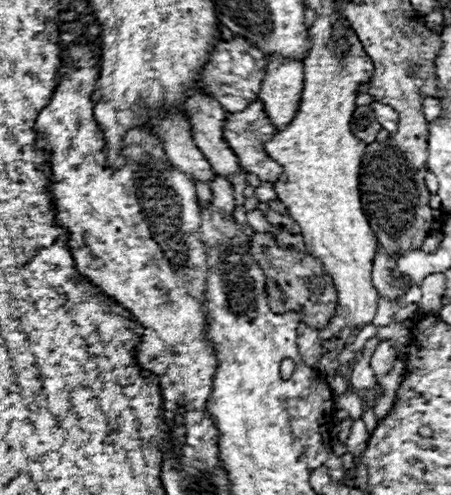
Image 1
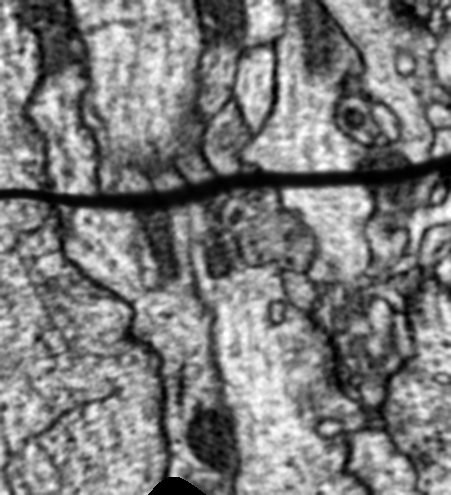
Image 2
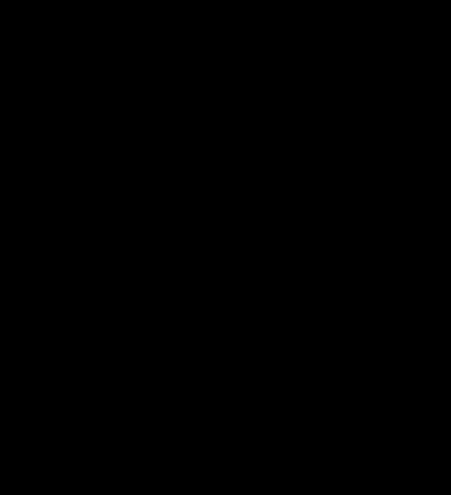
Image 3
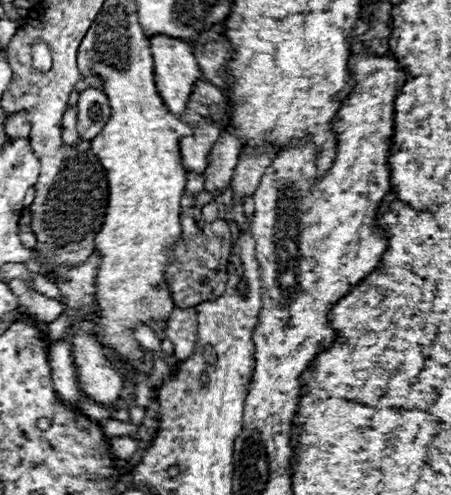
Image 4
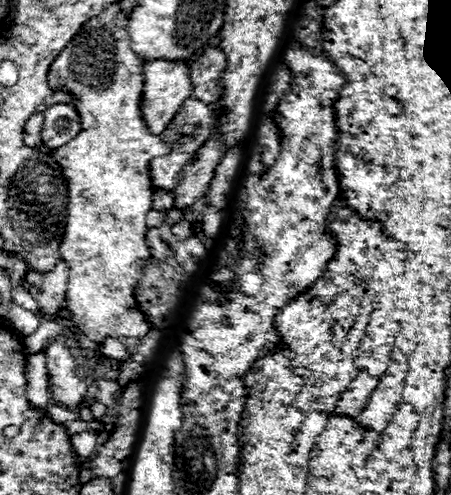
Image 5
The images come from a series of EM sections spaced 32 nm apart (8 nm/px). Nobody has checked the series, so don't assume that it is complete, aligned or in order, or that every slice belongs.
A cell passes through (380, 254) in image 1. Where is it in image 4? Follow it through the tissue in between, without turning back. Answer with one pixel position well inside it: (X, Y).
(77, 280)

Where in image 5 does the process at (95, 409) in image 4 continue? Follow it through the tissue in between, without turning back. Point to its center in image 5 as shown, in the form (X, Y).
(59, 414)

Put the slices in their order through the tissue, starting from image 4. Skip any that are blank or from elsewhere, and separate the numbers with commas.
4, 5, 2, 1

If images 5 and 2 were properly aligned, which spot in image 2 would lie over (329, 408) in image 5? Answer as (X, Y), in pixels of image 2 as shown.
(80, 401)

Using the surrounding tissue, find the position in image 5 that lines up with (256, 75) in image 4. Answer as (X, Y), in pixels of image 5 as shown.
(242, 81)

